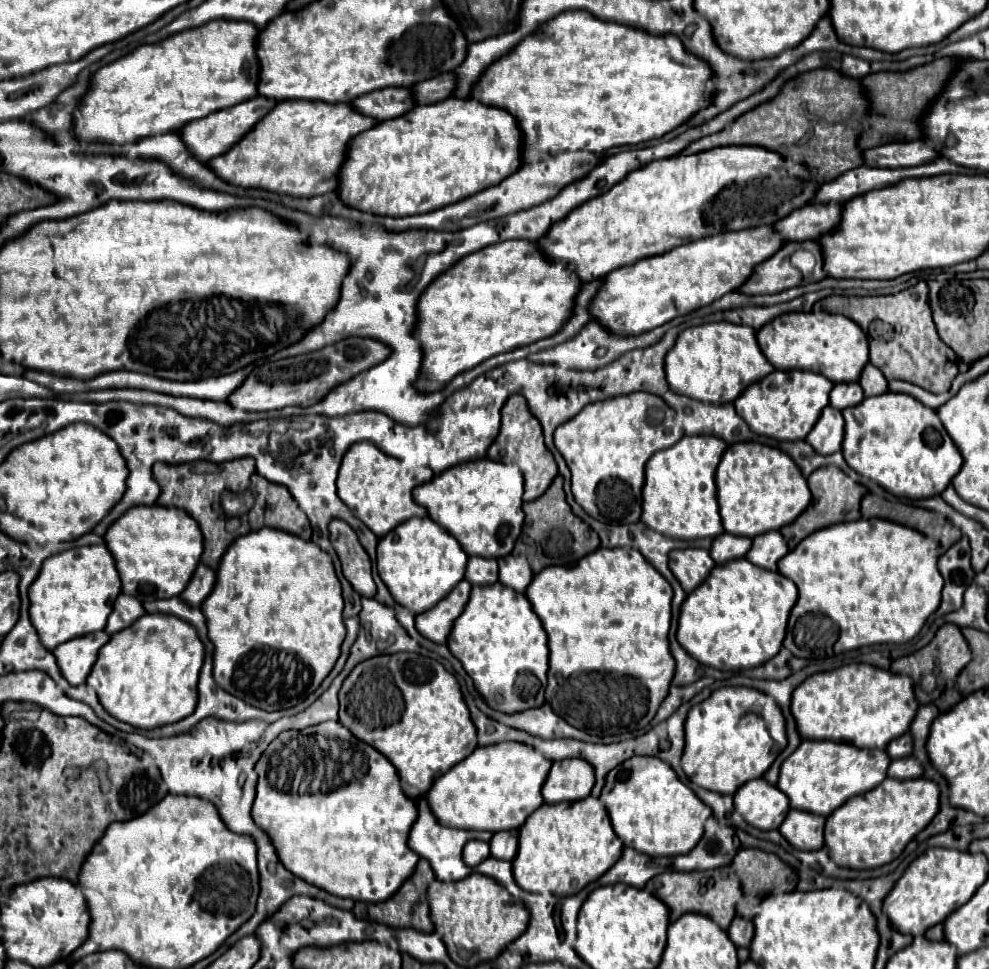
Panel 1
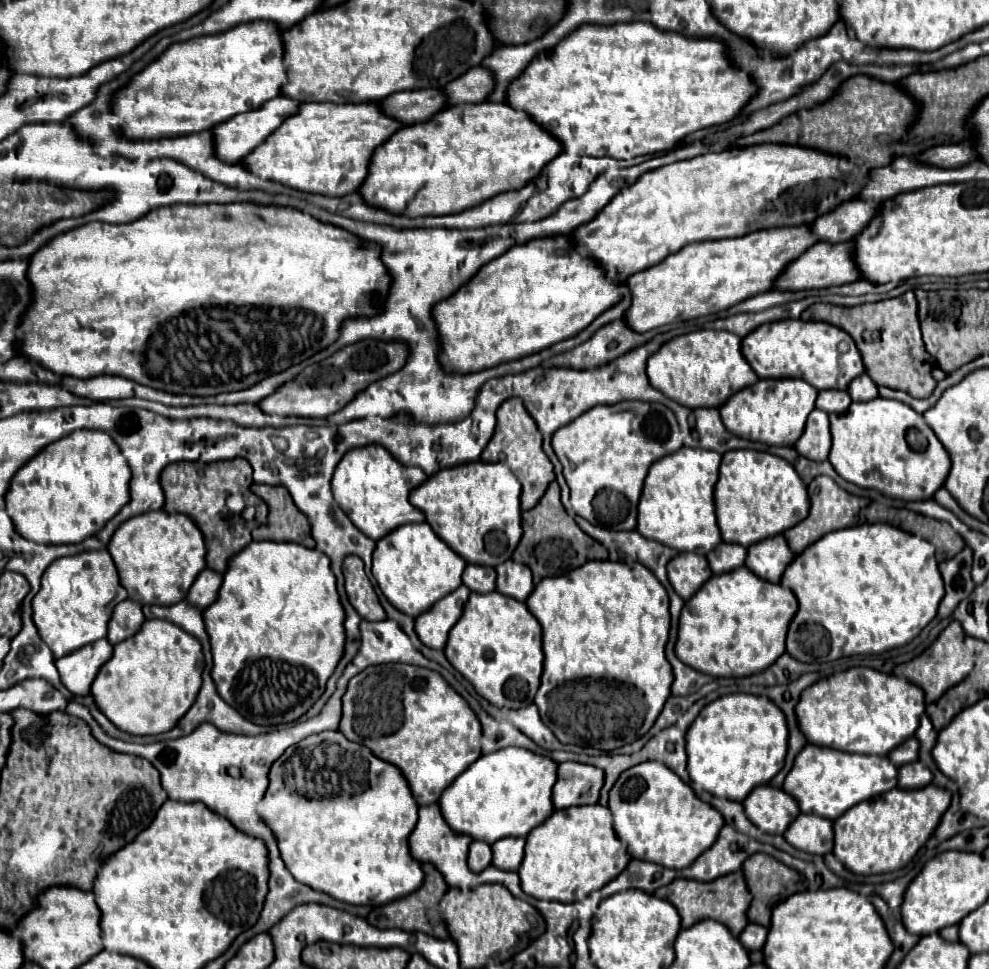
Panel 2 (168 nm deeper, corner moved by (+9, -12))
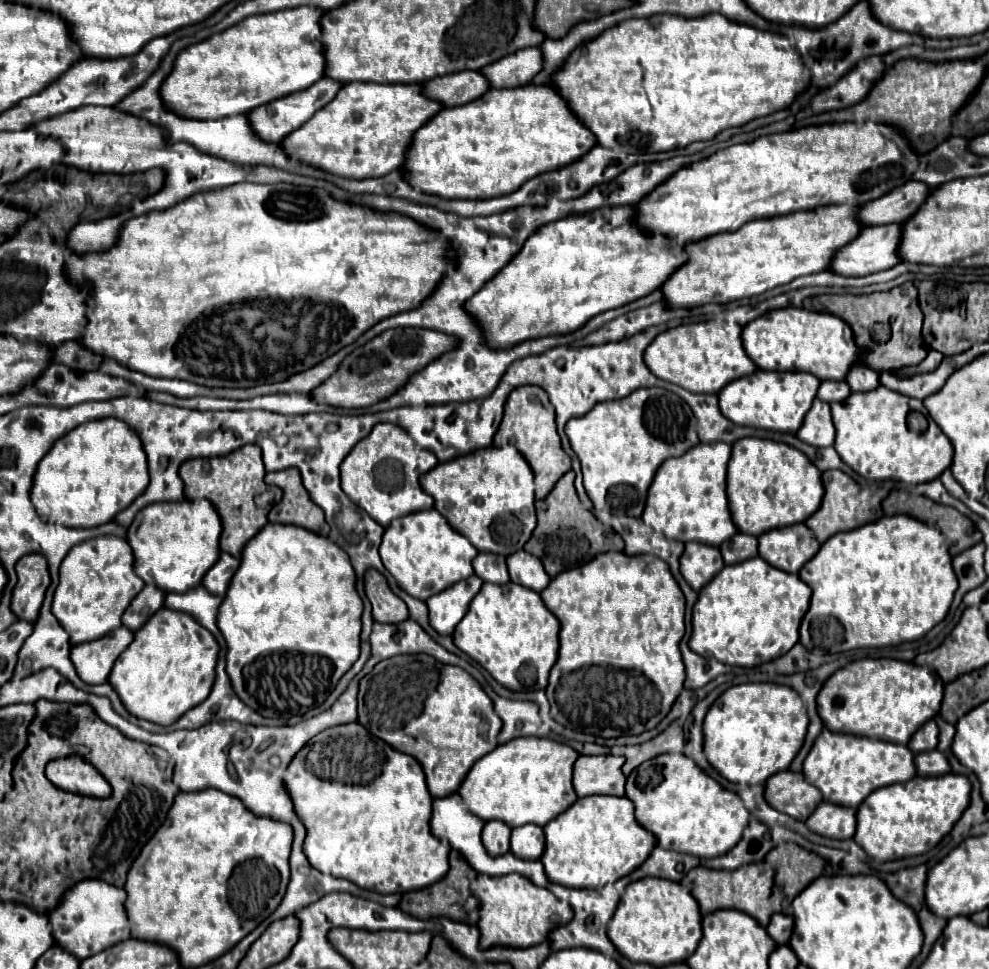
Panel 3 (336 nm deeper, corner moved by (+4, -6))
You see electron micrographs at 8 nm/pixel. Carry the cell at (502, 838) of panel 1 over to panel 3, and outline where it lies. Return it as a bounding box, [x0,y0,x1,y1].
[511,825,545,859]

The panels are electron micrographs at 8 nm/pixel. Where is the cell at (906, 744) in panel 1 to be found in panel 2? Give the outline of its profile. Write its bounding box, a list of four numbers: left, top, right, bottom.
[888,737,920,767]

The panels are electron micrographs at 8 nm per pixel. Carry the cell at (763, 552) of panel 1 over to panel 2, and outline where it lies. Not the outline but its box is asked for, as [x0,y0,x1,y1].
[746,535,796,583]

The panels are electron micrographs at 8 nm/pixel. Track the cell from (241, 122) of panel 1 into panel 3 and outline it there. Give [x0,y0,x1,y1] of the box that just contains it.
[247,79,341,143]

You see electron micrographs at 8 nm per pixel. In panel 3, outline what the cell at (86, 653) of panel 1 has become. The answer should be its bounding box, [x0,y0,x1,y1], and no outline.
[71,627,133,685]

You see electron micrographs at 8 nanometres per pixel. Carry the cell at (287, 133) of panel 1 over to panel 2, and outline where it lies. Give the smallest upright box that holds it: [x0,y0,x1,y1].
[242,103,404,197]

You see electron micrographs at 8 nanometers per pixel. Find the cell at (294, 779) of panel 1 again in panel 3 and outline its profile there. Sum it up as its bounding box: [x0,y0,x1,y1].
[283,725,449,895]

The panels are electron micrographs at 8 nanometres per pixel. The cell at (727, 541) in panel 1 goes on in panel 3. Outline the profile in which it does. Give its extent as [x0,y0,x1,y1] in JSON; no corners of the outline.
[721,533,757,565]

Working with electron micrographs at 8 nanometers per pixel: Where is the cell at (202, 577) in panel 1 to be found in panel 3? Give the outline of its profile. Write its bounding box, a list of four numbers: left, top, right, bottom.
[203,553,239,597]

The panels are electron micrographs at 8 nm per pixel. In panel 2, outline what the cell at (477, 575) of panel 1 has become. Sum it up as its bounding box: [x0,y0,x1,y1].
[462,565,496,593]

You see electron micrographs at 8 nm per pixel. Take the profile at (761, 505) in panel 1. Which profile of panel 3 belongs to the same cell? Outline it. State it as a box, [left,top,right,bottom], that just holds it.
[727,437,821,537]

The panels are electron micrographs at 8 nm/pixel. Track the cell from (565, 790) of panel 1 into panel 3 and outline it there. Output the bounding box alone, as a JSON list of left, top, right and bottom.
[573,755,625,797]

